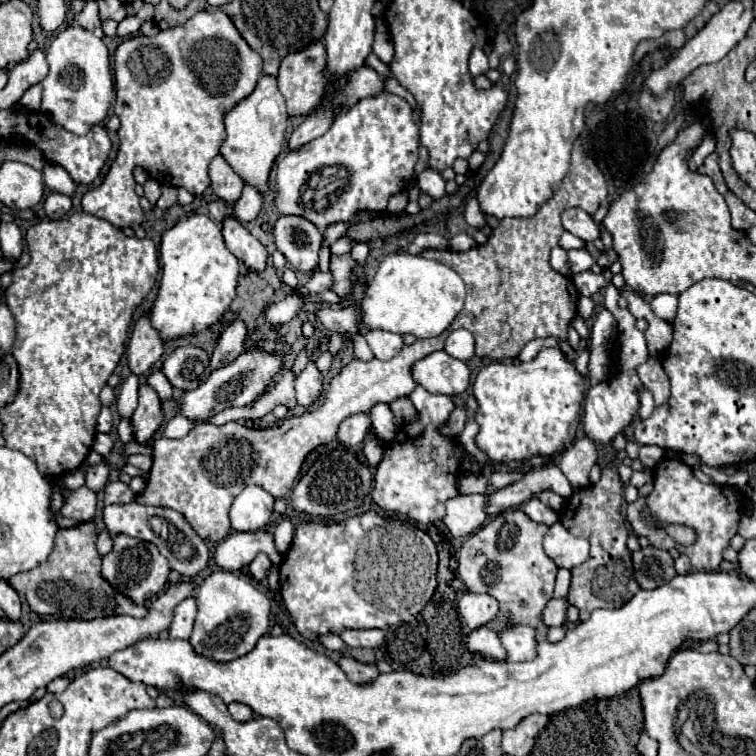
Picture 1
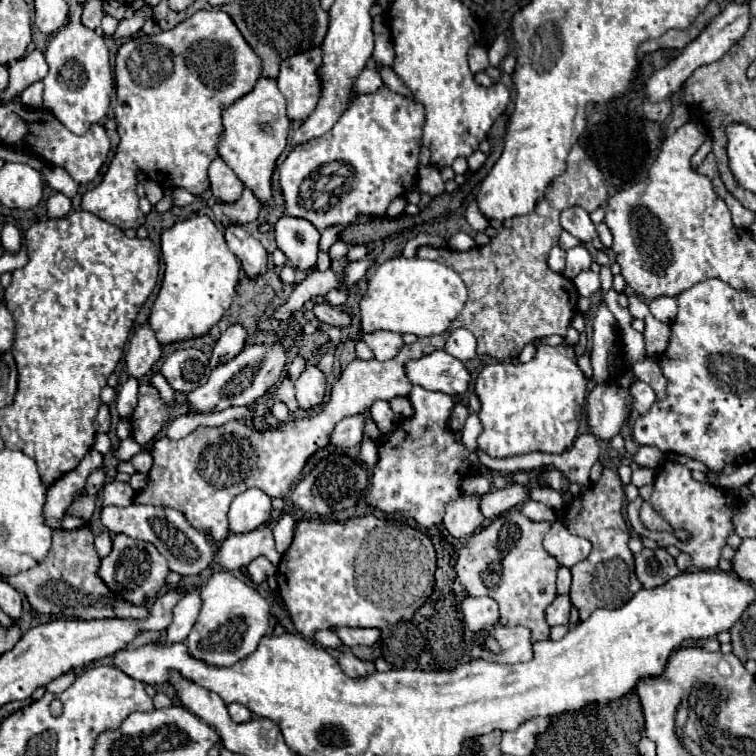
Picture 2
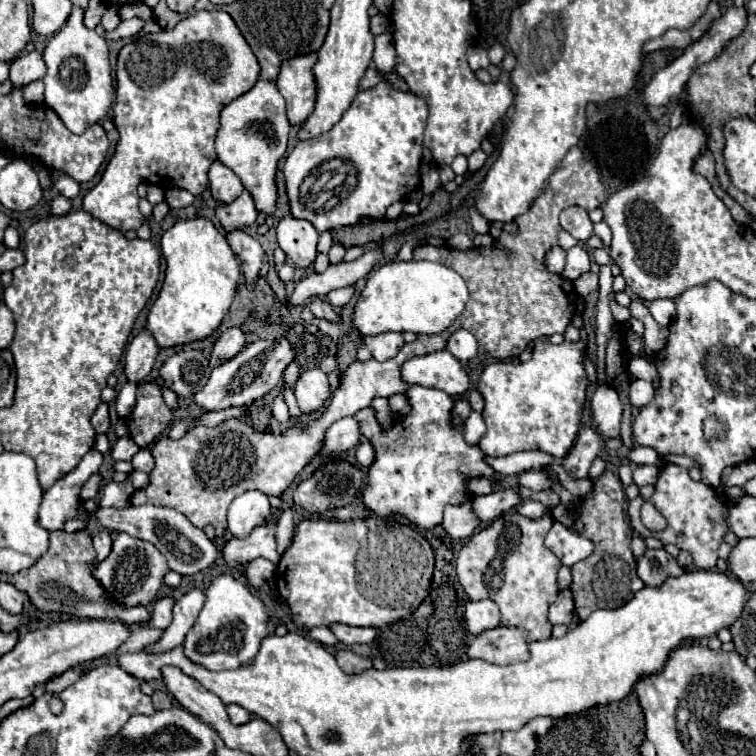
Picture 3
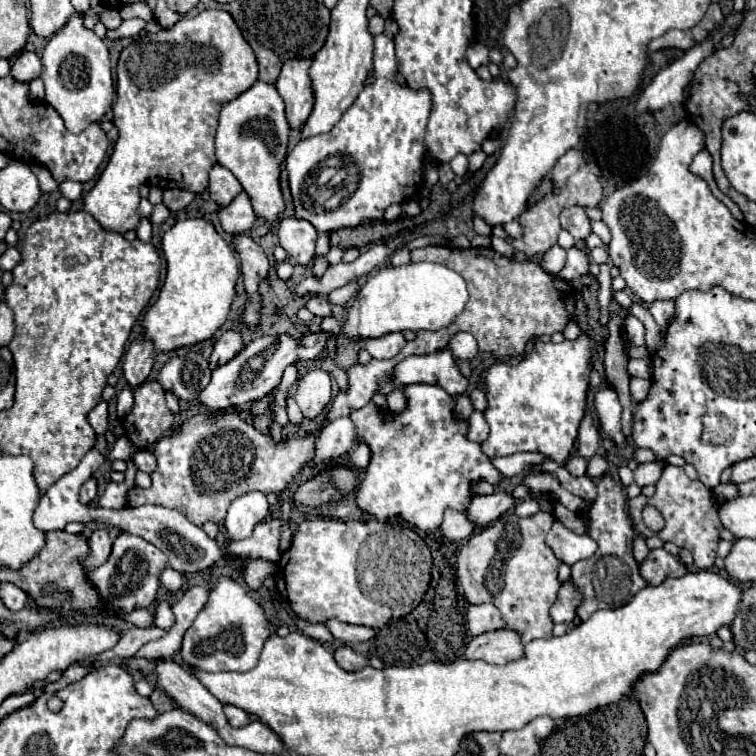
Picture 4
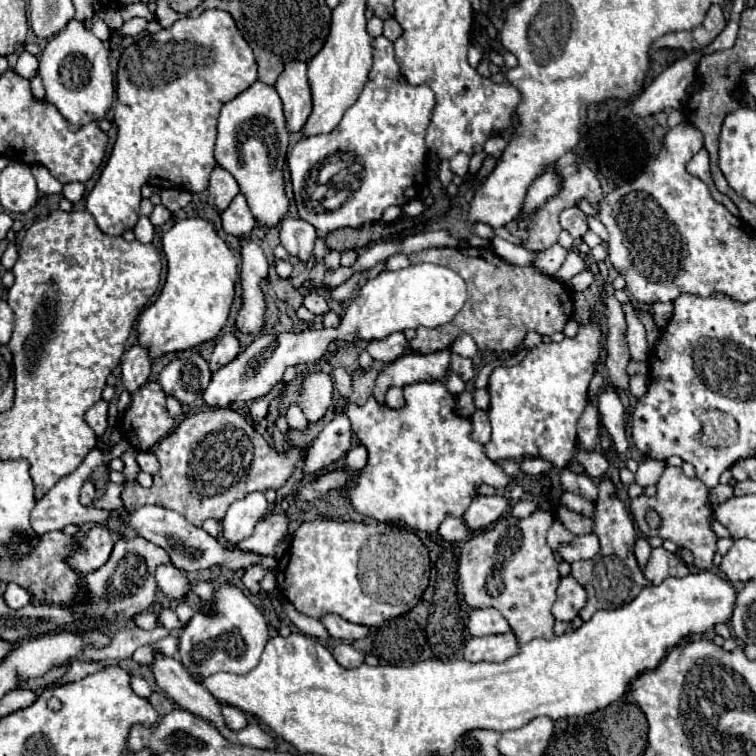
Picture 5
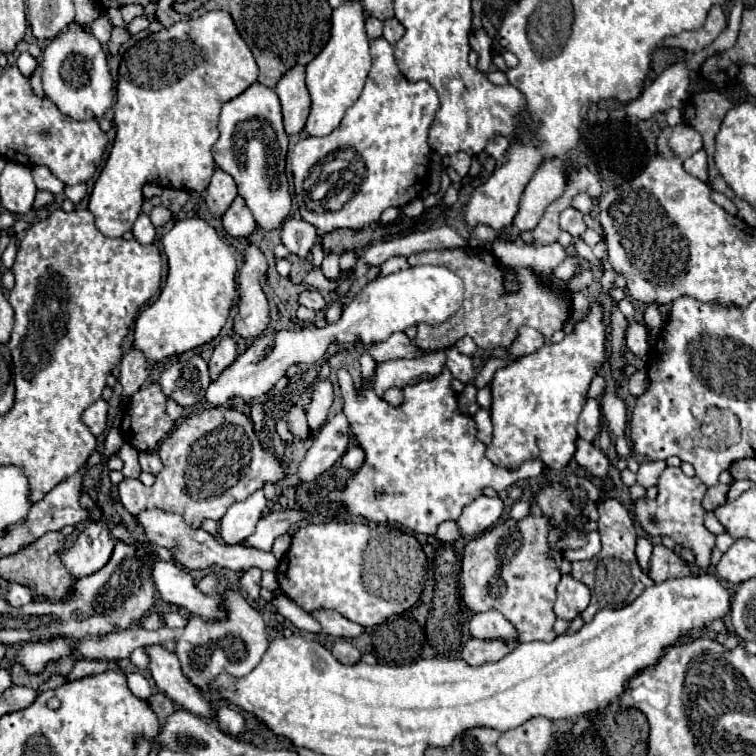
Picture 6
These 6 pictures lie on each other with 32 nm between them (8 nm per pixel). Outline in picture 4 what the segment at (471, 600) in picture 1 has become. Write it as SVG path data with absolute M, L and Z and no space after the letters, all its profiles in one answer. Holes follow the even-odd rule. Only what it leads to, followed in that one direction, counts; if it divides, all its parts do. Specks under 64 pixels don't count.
M468 604L466 624L472 636L480 636L484 632L504 628L500 610L494 604Z

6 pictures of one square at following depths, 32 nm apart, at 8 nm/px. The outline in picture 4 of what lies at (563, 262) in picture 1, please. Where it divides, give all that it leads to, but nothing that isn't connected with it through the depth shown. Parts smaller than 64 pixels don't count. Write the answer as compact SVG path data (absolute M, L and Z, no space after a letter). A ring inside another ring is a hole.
M552 246L544 256L542 256L542 268L548 274L558 274L564 268L566 262L566 250L560 246Z

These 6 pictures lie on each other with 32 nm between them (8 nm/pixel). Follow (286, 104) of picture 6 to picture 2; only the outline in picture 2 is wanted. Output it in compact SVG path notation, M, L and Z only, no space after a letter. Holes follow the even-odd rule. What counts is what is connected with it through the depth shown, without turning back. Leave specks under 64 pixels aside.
M310 48L308 52L300 52L296 56L288 56L288 60L282 60L276 80L282 96L286 98L290 120L304 120L314 112L322 90L318 76L320 64L320 48Z

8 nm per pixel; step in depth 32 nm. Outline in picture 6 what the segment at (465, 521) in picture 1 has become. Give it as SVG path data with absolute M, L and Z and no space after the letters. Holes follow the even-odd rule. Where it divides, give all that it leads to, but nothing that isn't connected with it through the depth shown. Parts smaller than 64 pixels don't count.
M446 520L444 524L438 526L436 536L438 536L440 540L444 540L444 542L456 542L456 540L462 538L462 532L460 532L456 520Z

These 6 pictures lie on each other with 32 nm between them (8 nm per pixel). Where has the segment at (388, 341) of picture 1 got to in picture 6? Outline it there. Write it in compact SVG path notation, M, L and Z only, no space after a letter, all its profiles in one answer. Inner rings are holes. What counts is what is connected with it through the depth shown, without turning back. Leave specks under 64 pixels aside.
M394 332L386 342L370 344L368 354L376 362L384 362L384 360L396 360L396 358L416 358L416 356L422 356L422 350L418 350L404 332Z

